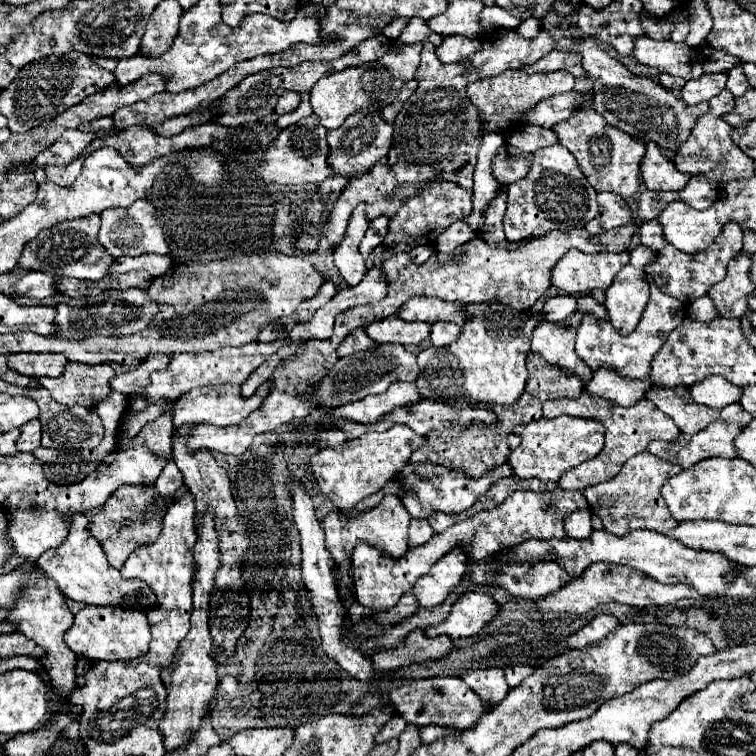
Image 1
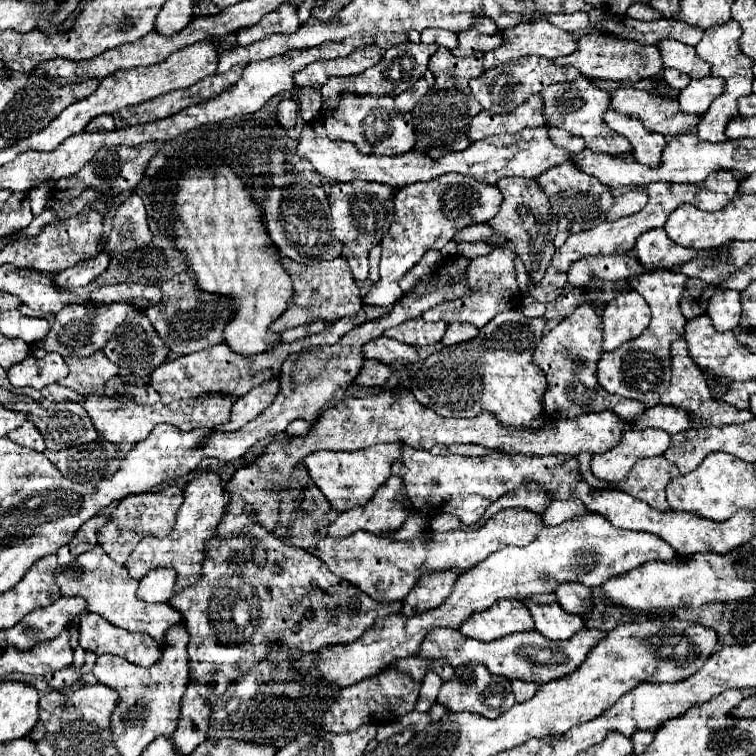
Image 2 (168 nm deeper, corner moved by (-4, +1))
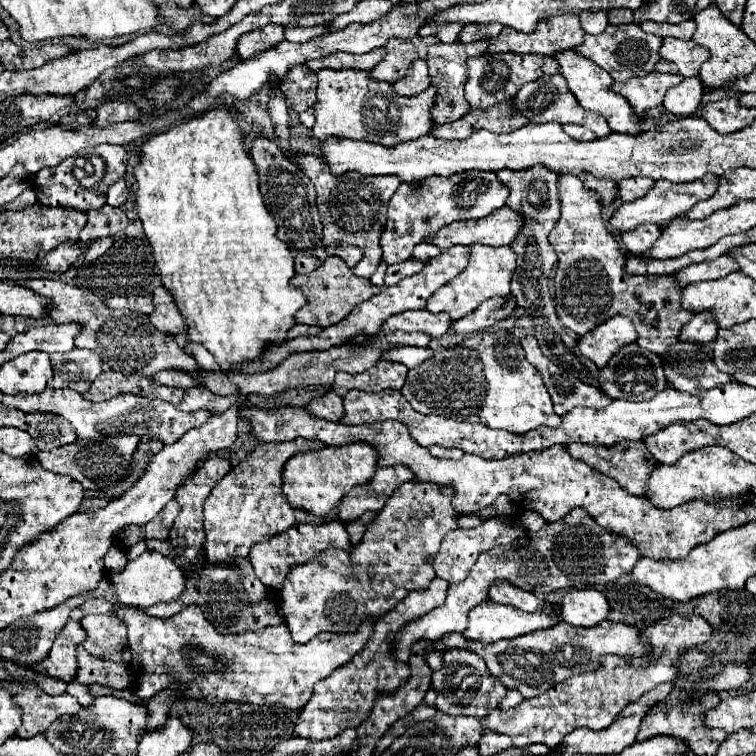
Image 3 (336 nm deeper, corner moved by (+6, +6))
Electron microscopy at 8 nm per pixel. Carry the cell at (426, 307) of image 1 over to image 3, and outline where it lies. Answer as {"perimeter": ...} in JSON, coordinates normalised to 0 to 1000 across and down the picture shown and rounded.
{"perimeter":[[[623,323],[620,325],[620,352],[612,357],[599,373],[591,373],[583,378],[562,402],[562,410],[578,415],[591,413],[599,423],[607,423],[626,413],[636,399],[652,394],[652,392],[673,392],[676,389],[676,365],[681,360],[681,333],[673,325],[636,325]]]}

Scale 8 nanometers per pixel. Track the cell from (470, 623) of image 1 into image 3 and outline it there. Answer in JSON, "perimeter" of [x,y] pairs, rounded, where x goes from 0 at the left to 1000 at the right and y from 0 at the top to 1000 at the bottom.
{"perimeter":[[[644,794],[626,804],[626,831],[618,831],[612,841],[634,849],[657,849],[729,828],[734,828],[734,823],[716,807],[692,810],[679,802]]]}

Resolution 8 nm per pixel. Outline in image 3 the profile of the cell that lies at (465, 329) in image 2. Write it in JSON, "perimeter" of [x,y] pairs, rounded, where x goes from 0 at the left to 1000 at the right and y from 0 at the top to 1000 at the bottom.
{"perimeter":[[[668,392],[668,394],[647,394],[647,399],[639,399],[626,415],[599,423],[594,439],[599,442],[631,442],[636,437],[649,434],[657,423],[665,423],[679,415],[681,410],[681,394]]]}

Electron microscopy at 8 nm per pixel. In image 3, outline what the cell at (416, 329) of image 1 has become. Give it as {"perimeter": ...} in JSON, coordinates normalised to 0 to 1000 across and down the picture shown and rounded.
{"perimeter":[[[538,410],[536,415],[525,415],[507,426],[504,439],[560,439],[570,447],[581,447],[594,434],[594,415],[570,415],[565,410]]]}

